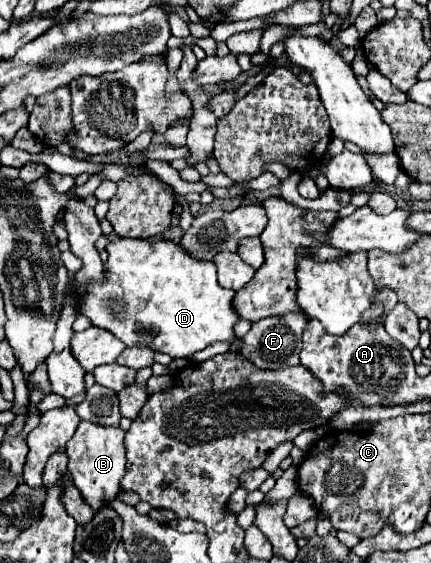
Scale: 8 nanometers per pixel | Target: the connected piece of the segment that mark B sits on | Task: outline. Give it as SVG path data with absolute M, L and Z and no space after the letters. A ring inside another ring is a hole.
M80 422L76 434L66 444L68 454L68 474L74 486L80 490L84 502L94 510L104 508L120 492L120 480L126 466L126 448L124 448L124 430L106 428L90 422Z

